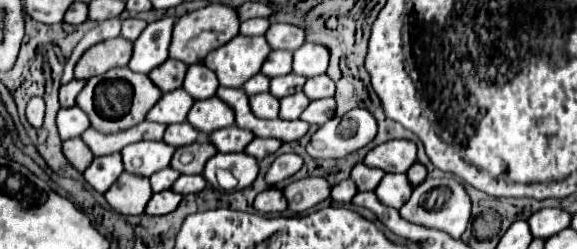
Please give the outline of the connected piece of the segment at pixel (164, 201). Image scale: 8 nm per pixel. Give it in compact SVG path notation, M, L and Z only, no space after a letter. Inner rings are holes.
M171 189L161 191L161 193L153 193L153 197L149 199L149 203L145 207L145 213L147 215L167 215L167 213L175 211L179 201L181 201L181 195L173 193Z

